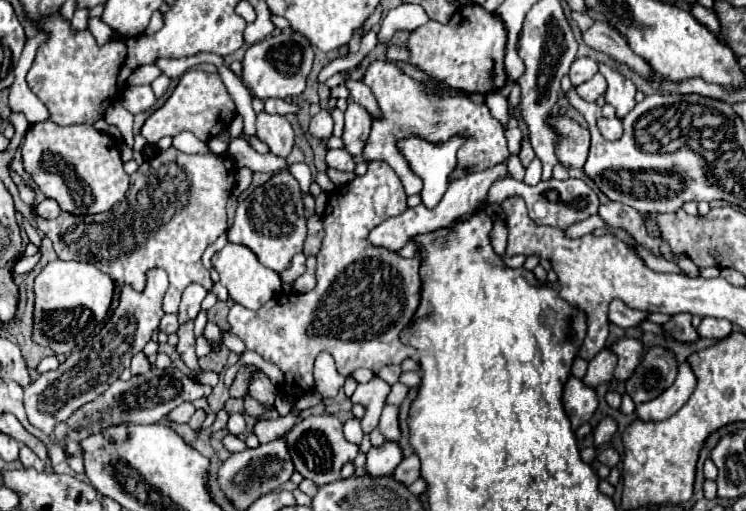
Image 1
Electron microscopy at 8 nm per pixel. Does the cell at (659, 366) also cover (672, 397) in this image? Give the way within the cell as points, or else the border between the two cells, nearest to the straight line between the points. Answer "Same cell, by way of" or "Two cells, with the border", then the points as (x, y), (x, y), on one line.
Two cells, with the border (636, 405), (650, 402), (665, 392), (667, 388), (670, 388), (677, 377), (678, 366)

